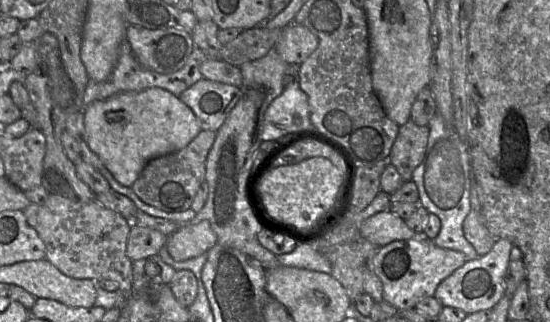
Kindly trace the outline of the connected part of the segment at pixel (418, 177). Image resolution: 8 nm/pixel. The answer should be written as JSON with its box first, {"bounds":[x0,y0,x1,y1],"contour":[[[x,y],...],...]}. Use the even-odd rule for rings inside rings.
{"bounds":[412,113,479,260],"contour":[[[438,113],[430,120],[429,137],[421,163],[414,169],[412,179],[418,189],[419,205],[441,221],[441,229],[433,243],[442,249],[462,252],[468,260],[479,258],[463,233],[463,222],[470,212],[471,164],[468,149],[454,127],[449,127]]]}

